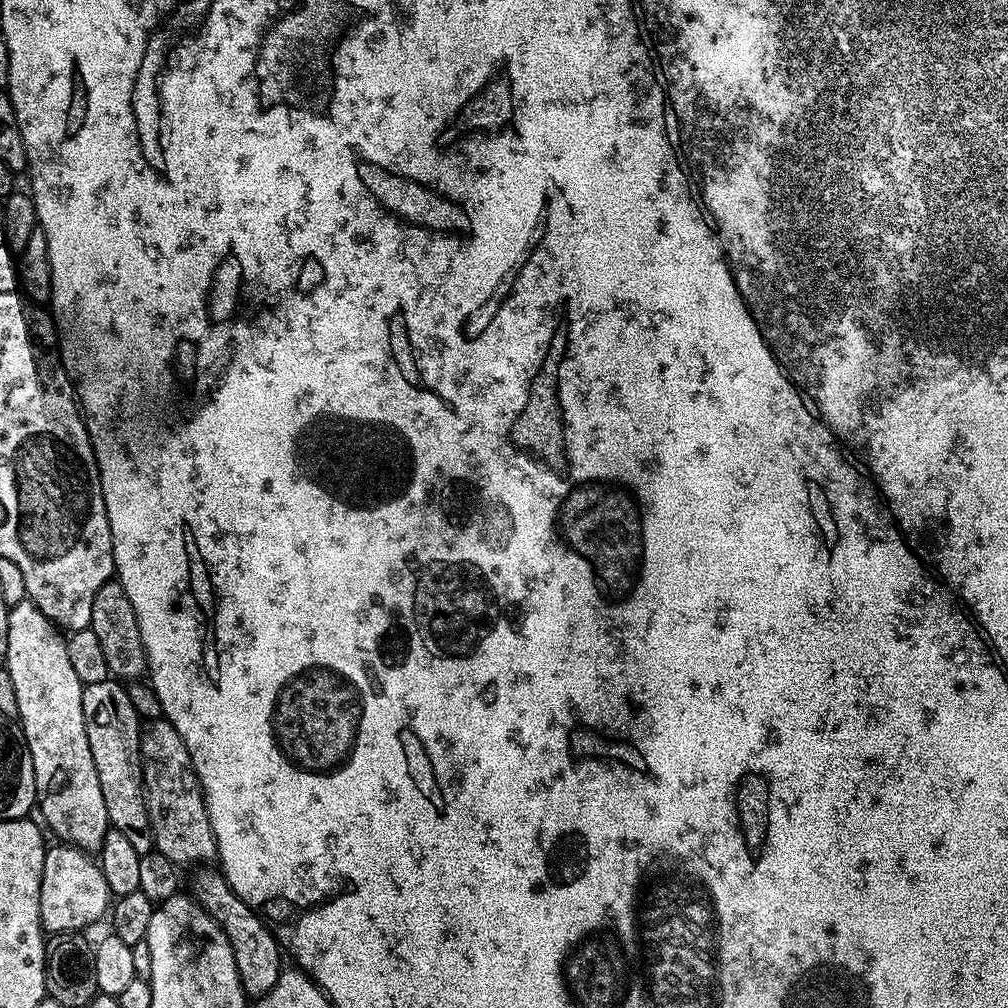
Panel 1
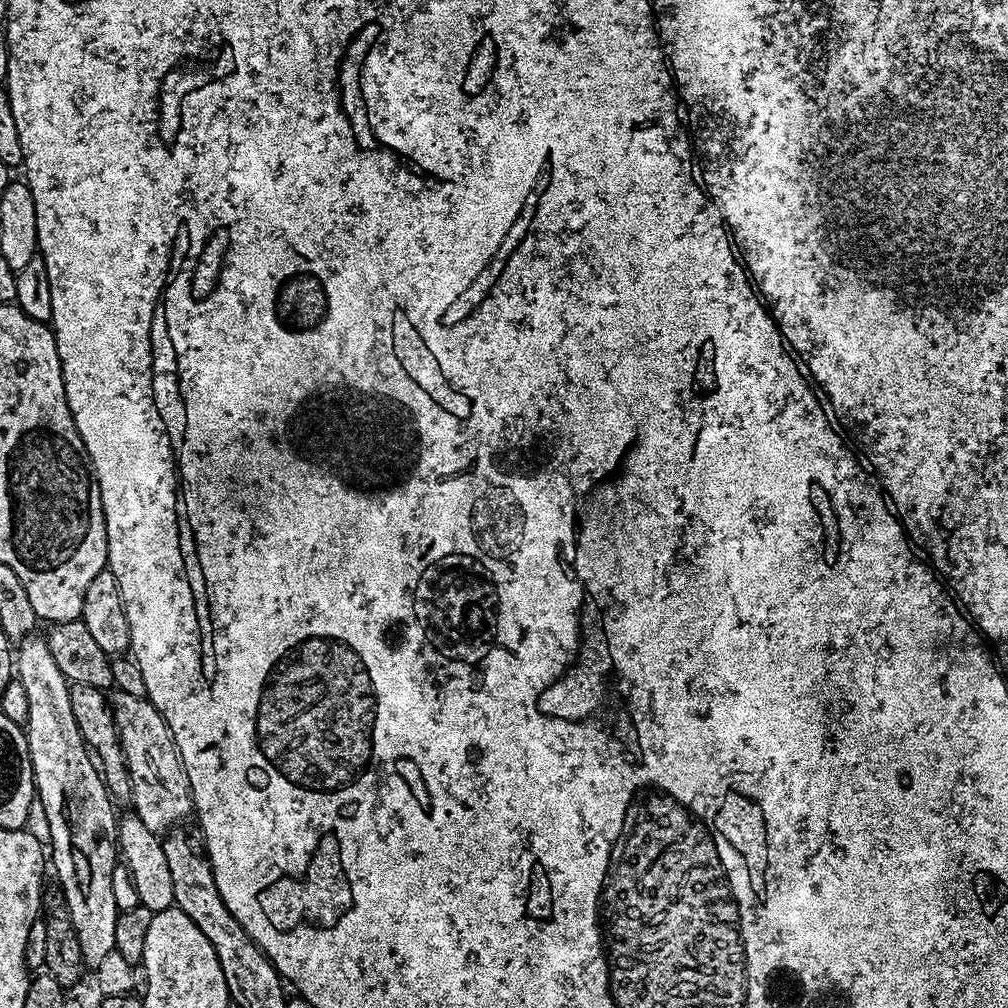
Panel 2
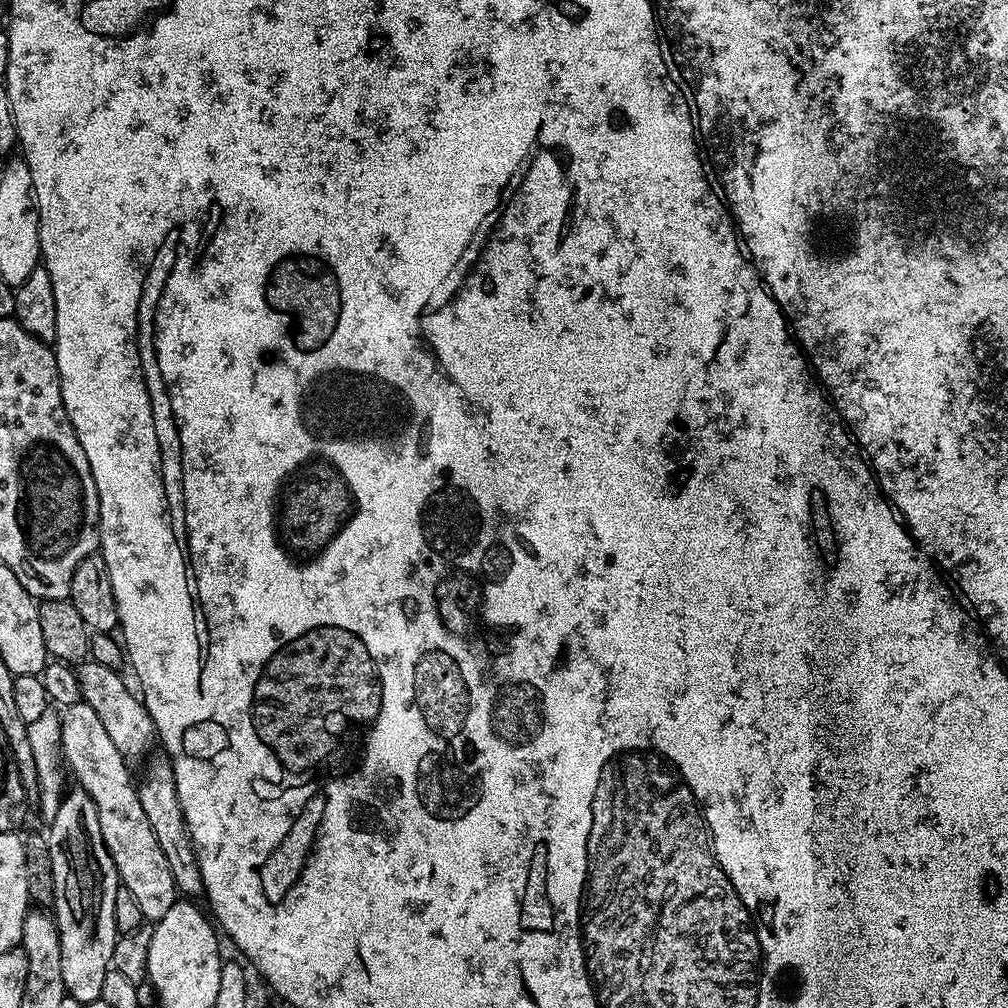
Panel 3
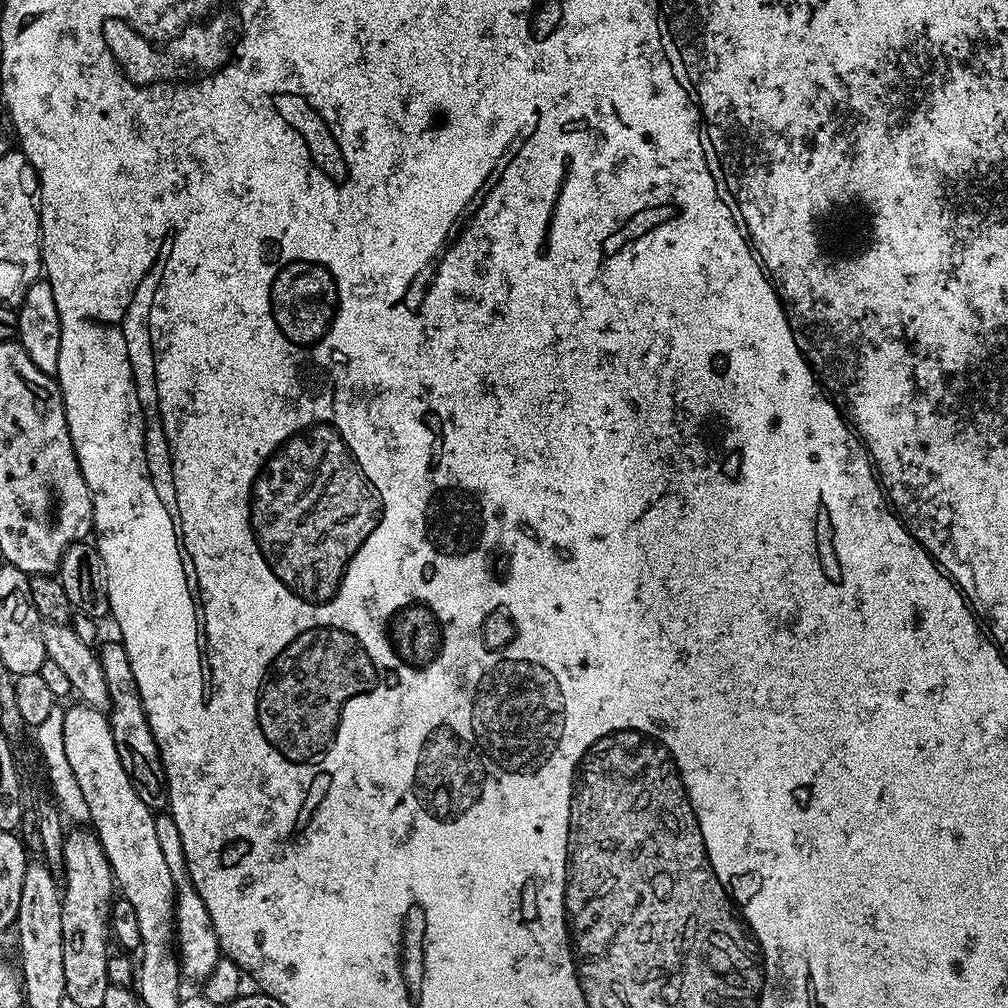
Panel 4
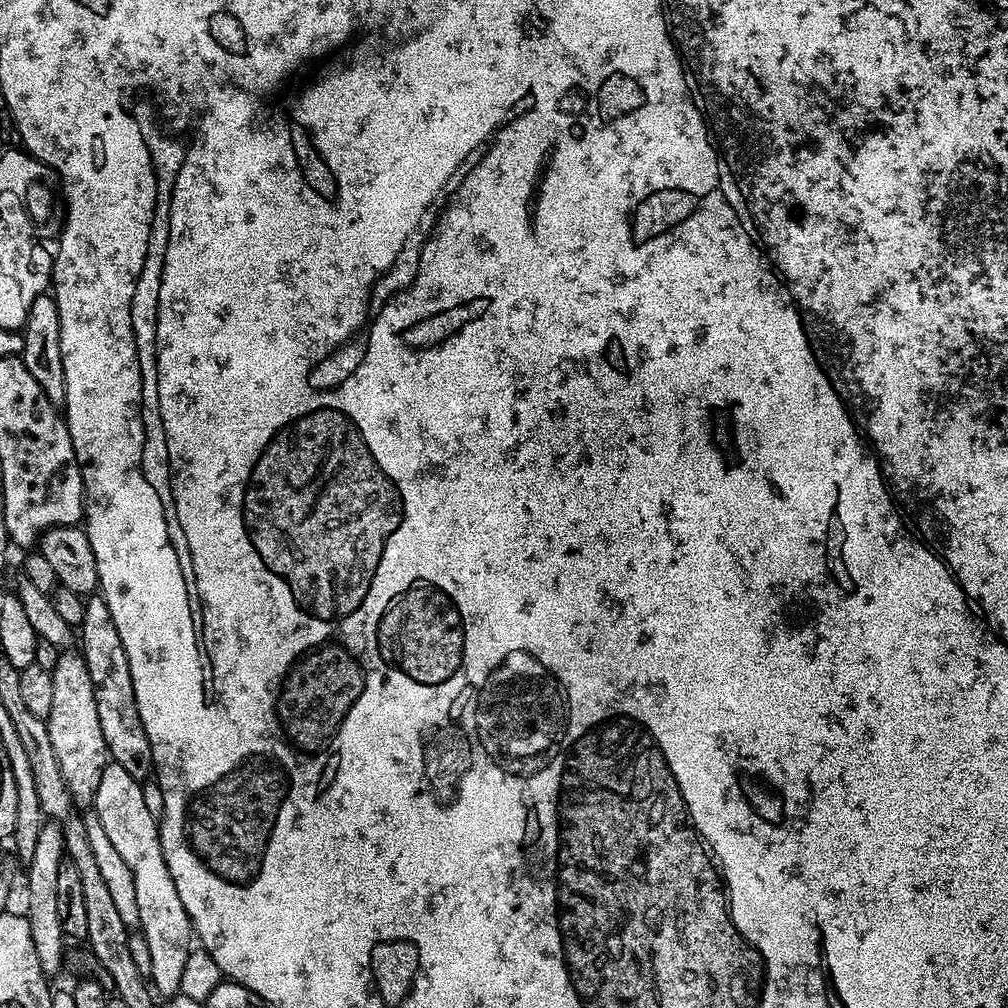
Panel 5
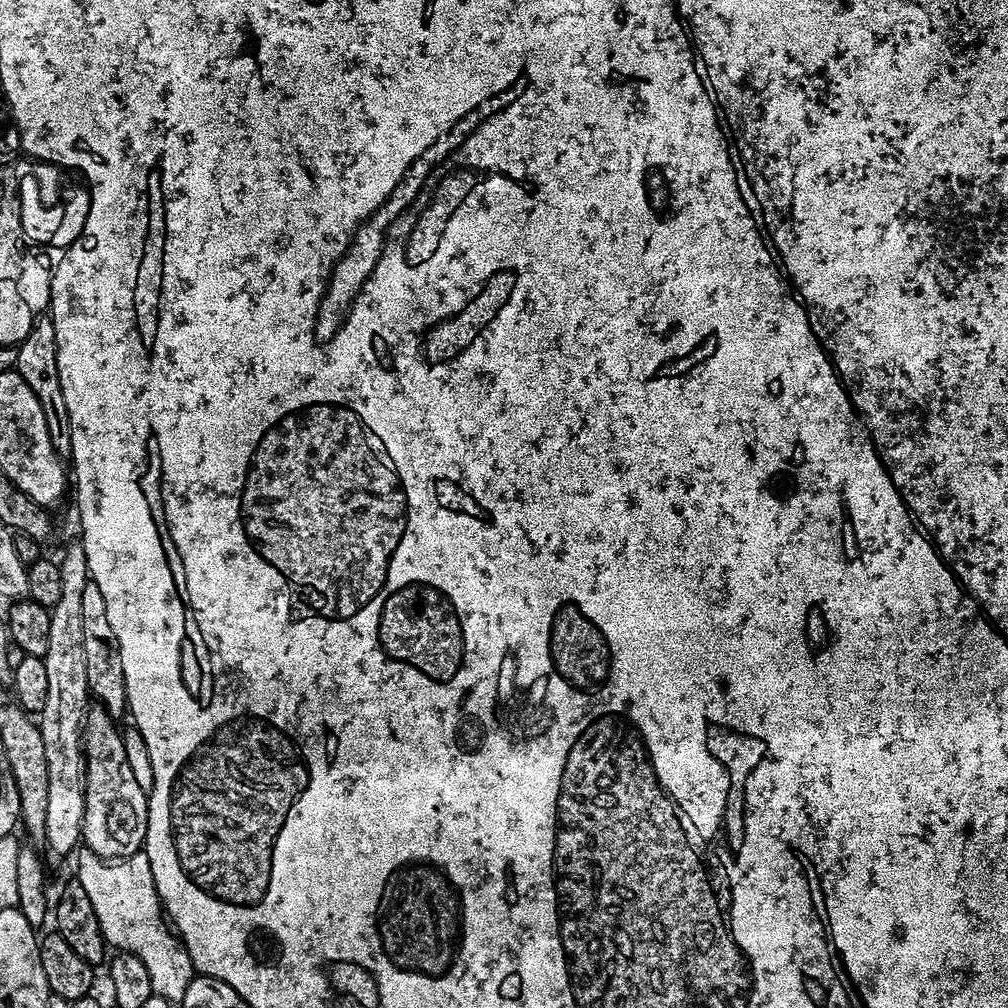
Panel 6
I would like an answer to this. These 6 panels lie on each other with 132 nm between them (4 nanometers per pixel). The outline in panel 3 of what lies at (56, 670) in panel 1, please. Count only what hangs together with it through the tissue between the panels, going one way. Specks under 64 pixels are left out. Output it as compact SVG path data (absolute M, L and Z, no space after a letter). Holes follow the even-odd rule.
M80 794L77 800L64 798L60 809L46 832L50 858L53 859L54 919L60 935L62 950L62 980L67 995L72 996L81 1006L100 999L103 979L110 971L109 962L115 959L114 948L118 939L114 916L116 891L122 886L120 876L112 861L112 855L102 838L102 826L98 810L90 797Z

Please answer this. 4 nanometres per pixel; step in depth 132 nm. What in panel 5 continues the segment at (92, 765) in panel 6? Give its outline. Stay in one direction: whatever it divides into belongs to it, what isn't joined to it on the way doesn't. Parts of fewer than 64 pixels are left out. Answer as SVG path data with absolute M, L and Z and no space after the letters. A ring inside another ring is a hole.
M108 763L102 770L102 782L98 782L94 810L102 822L114 850L122 854L122 862L130 866L134 876L134 890L142 902L175 897L176 887L168 873L168 867L160 845L160 826L157 817L146 810L146 798L142 798L141 781L135 780L122 766Z

